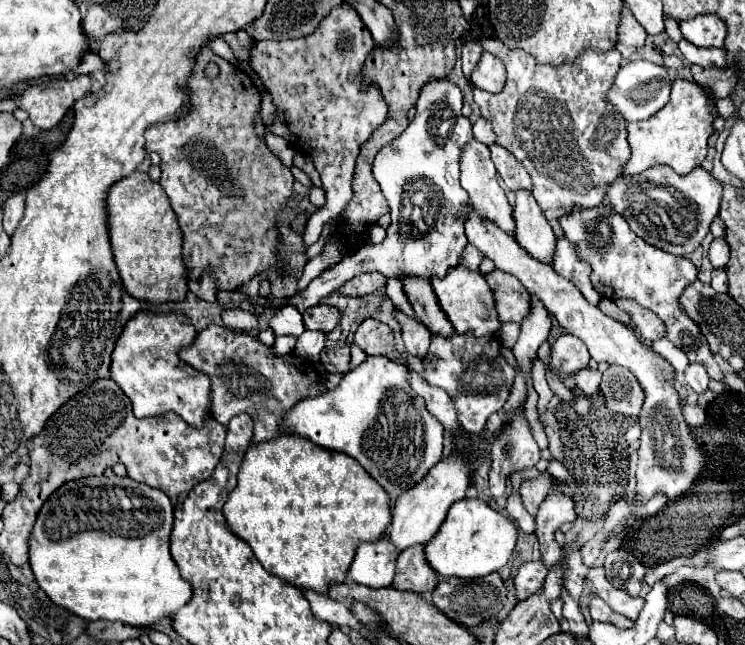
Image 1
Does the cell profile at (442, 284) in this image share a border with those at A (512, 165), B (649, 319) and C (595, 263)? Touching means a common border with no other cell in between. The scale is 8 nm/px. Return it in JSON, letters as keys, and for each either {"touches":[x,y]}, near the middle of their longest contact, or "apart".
{"A":"apart","B":"apart","C":"apart"}

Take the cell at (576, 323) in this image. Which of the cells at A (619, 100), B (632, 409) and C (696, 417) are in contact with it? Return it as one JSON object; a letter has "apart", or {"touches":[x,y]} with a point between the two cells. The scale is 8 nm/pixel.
{"A":"apart","B":{"touches":[637,381]},"C":{"touches":[685,418]}}

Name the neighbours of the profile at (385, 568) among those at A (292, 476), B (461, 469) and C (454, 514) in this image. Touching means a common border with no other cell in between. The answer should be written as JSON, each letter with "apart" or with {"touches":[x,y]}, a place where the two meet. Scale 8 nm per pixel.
{"A":{"touches":[355,553]},"B":{"touches":[392,543]},"C":"apart"}

